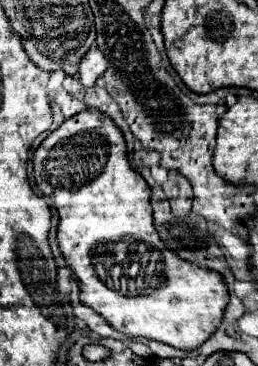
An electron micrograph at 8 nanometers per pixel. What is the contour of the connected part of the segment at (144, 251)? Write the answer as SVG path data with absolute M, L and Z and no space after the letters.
M87 109L51 131L35 151L33 167L37 187L43 193L51 193L59 213L57 241L67 267L79 279L83 305L95 309L127 337L147 337L177 349L195 349L217 331L229 303L225 279L217 271L181 259L163 245L153 225L151 189L141 173L131 169L123 133L105 113Z

